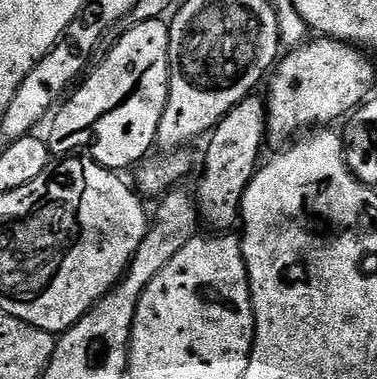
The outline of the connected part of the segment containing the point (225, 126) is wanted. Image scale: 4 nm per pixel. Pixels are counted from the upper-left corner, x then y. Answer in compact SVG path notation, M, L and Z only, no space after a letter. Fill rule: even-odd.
M257 96L244 97L208 134L205 174L197 185L195 200L200 220L213 228L210 230L233 231L238 228L243 195L262 160L261 144L267 141L267 101L264 96Z

